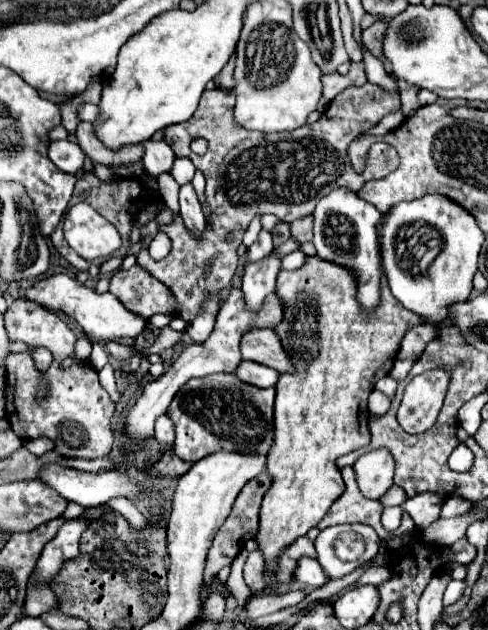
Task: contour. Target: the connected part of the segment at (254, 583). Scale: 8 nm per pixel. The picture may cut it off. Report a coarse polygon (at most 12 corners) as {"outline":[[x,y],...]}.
{"outline":[[258,549],[249,552],[243,577],[251,591],[262,591],[264,560]]}

